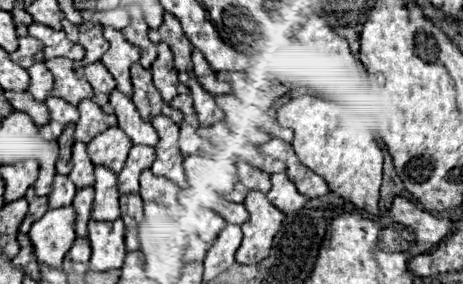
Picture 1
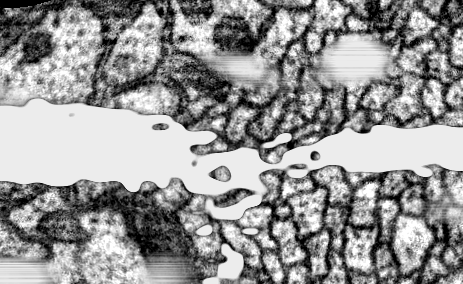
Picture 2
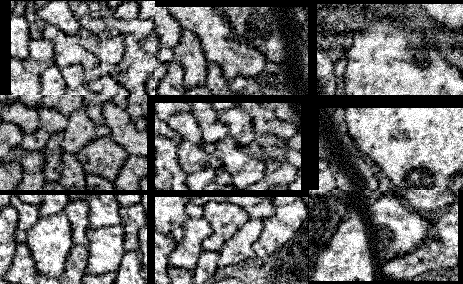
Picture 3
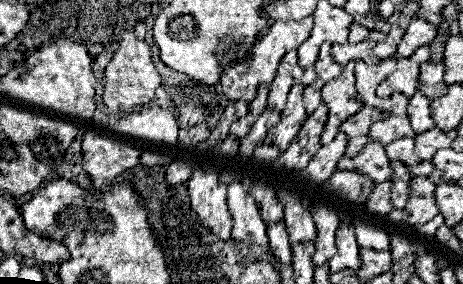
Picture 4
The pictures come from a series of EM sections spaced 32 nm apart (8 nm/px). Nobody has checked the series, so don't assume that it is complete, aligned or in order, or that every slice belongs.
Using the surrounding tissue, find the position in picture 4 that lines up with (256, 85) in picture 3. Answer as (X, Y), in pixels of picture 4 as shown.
(226, 107)

